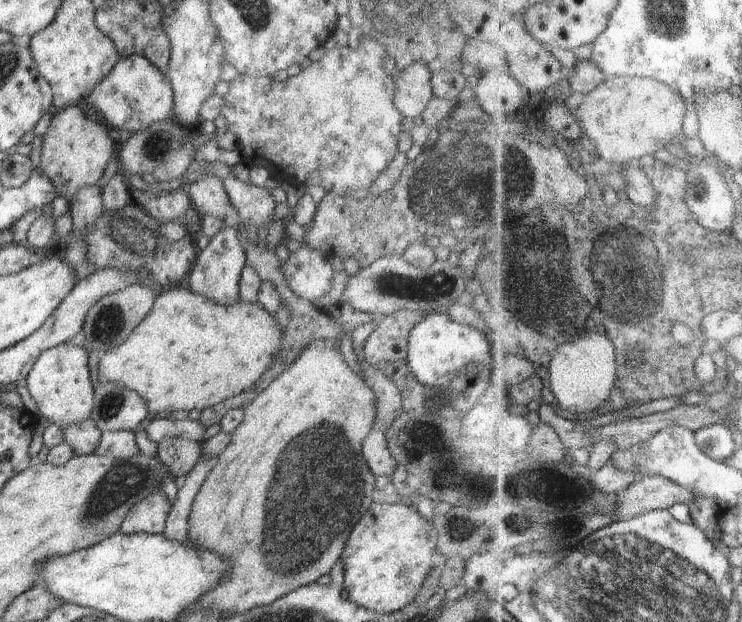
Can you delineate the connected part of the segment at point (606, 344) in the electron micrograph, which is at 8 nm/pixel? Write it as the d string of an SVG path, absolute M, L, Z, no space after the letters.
M590 334L576 342L564 344L552 362L552 383L564 408L578 408L576 414L596 412L604 402L610 402L619 380L618 358L614 342L604 334Z

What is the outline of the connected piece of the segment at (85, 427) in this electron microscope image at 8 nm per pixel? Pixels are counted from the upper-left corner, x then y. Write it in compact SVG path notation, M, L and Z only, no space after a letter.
M90 418L85 421L67 424L60 428L64 440L70 445L74 455L92 455L101 439L101 430Z

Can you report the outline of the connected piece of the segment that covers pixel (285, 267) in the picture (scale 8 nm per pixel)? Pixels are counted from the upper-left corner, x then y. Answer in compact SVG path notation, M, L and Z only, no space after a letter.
M302 244L280 264L286 284L300 299L312 302L330 290L334 270L329 258L314 247Z

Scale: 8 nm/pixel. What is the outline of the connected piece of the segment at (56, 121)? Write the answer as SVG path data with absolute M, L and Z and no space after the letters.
M76 105L53 112L48 132L43 139L39 167L50 179L57 194L69 202L80 187L98 185L111 153L117 152L118 147L106 126L86 116L84 110Z

